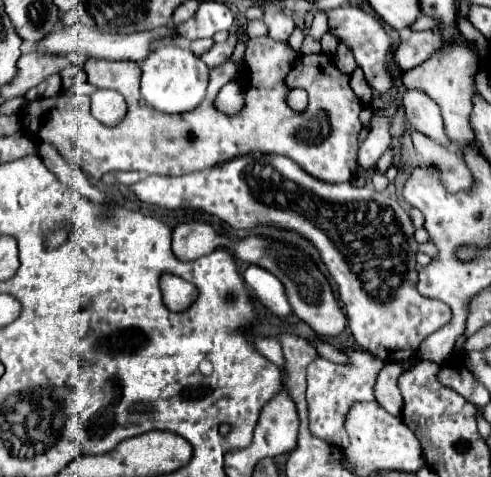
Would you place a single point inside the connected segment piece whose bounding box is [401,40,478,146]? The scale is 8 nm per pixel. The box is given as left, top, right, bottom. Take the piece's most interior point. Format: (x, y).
(449, 81)

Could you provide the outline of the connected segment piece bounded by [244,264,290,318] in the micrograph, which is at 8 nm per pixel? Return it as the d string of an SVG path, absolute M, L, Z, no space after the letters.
M250 264L244 272L244 281L252 296L268 310L272 310L276 316L286 318L290 314L290 304L288 304L284 286L274 274L270 274L260 266Z

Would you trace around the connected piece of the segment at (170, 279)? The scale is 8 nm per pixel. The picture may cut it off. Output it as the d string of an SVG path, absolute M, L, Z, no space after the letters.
M170 274L162 276L160 286L162 286L162 294L164 294L164 304L174 312L188 308L196 300L196 294L198 294L192 284L184 282L182 278L170 276Z

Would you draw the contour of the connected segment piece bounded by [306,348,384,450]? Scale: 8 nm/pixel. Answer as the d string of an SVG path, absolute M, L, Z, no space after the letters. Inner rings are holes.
M340 348L342 354L350 358L350 364L334 364L318 356L312 364L308 365L306 372L307 387L310 391L306 399L308 403L308 428L310 434L316 438L322 438L324 442L346 450L348 448L348 434L344 430L344 418L354 402L360 400L374 400L374 384L384 368L384 362L372 354L368 354L362 348ZM322 396L322 398L318 398Z

